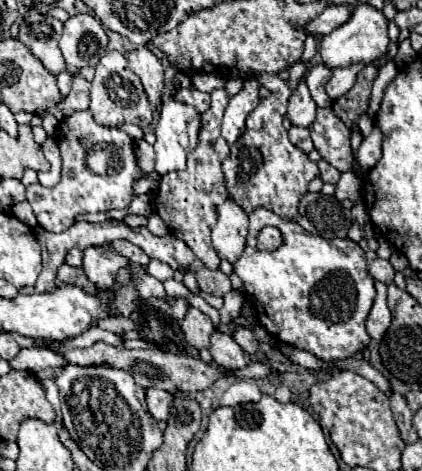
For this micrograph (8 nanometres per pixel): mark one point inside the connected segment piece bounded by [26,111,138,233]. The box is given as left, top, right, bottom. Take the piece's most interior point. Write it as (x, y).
(80, 189)

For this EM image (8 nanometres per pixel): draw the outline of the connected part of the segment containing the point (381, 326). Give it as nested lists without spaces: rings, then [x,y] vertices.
[[[376,281],[376,299],[372,303],[372,311],[366,319],[366,329],[372,339],[381,341],[386,334],[386,329],[390,327],[392,313],[386,305],[386,285]]]

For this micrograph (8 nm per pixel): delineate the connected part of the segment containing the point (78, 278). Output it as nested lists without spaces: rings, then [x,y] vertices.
[[[66,263],[60,267],[58,271],[58,281],[60,283],[66,283],[66,285],[76,285],[76,287],[82,287],[86,293],[98,293],[98,289],[86,279],[84,271],[78,269],[78,267],[68,267]]]

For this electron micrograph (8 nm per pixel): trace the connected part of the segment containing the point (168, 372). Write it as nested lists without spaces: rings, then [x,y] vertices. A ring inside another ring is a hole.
[[[94,343],[92,347],[86,349],[68,349],[62,353],[68,365],[80,365],[80,367],[96,367],[96,365],[106,365],[106,367],[116,367],[126,373],[130,373],[140,387],[158,387],[164,391],[204,391],[210,387],[216,379],[226,377],[230,371],[220,367],[220,365],[206,365],[200,359],[194,357],[182,357],[182,355],[164,355],[164,351],[156,349],[126,349],[126,347],[112,347],[106,343]]]

